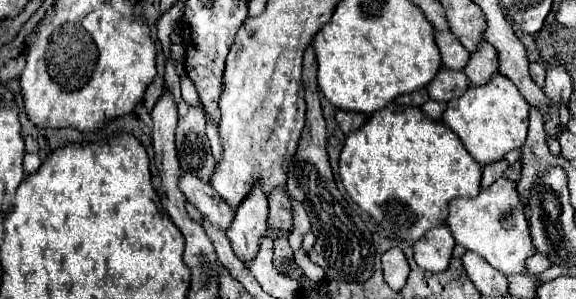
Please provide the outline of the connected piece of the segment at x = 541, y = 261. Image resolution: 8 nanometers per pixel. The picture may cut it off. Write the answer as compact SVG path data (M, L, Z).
M533 254L527 262L525 262L525 274L541 274L545 268L549 268L551 264L541 256L541 254Z

